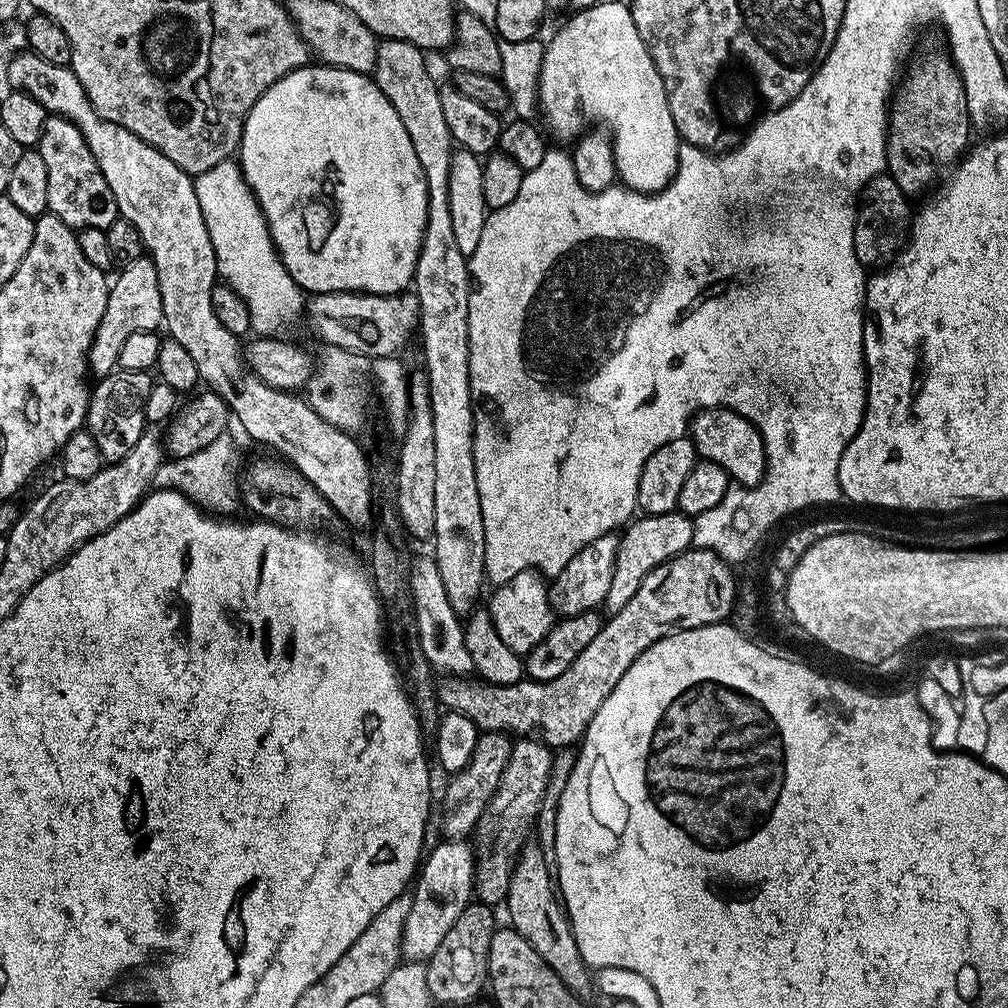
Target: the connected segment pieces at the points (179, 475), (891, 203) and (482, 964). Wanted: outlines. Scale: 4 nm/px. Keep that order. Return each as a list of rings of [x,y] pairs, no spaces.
[[[228,438],[216,440],[210,446],[198,450],[190,458],[181,460],[169,459],[161,464],[158,474],[154,481],[155,487],[160,490],[171,490],[181,492],[183,496],[188,497],[193,504],[207,510],[212,514],[232,514],[236,508],[236,486],[238,490],[238,480],[236,484],[236,448],[228,441]]]
[[[878,175],[866,185],[858,201],[854,234],[854,250],[861,264],[887,265],[903,249],[914,215],[913,209],[908,209],[908,204],[910,198],[890,175]]]
[[[473,902],[462,910],[458,922],[442,938],[438,950],[427,960],[426,982],[430,985],[433,1001],[439,1004],[464,1004],[472,1000],[480,991],[485,991],[488,980],[488,955],[492,935],[498,927],[498,921],[491,907]]]

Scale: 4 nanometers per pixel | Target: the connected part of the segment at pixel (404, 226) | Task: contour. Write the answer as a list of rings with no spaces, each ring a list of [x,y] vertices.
[[[305,66],[286,74],[274,82],[254,102],[250,114],[244,123],[244,137],[240,140],[238,163],[250,190],[256,195],[262,214],[268,223],[272,235],[272,245],[280,254],[280,261],[286,266],[290,278],[301,290],[310,294],[321,292],[369,292],[385,296],[395,292],[404,292],[413,283],[416,274],[416,263],[422,246],[422,238],[426,230],[426,210],[428,209],[428,191],[422,165],[418,163],[418,154],[414,154],[414,146],[410,143],[410,134],[406,134],[406,126],[402,126],[402,118],[398,118],[394,106],[382,94],[371,75],[345,68]]]

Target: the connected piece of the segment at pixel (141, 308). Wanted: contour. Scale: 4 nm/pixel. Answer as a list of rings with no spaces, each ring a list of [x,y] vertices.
[[[141,254],[134,262],[123,265],[119,270],[120,277],[111,281],[108,290],[106,314],[102,314],[102,322],[88,350],[88,367],[91,375],[96,378],[108,375],[117,367],[122,342],[126,342],[130,334],[150,332],[164,324],[162,294],[158,290],[158,272],[154,270],[147,255]]]

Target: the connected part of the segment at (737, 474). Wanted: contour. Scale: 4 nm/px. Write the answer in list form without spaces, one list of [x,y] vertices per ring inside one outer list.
[[[702,408],[690,421],[690,439],[700,460],[709,460],[728,471],[737,485],[752,490],[763,485],[770,465],[764,449],[764,436],[747,416],[739,416],[731,408]]]

